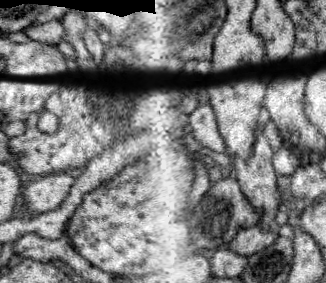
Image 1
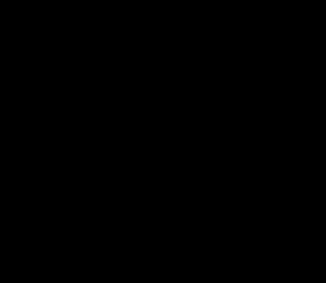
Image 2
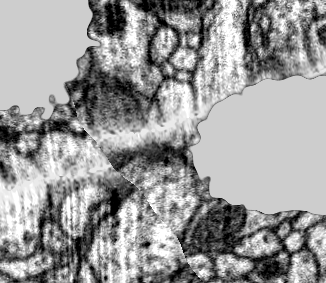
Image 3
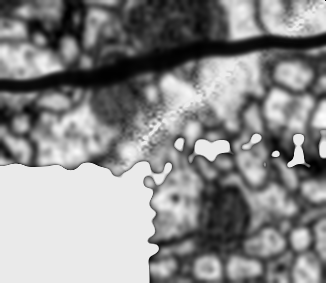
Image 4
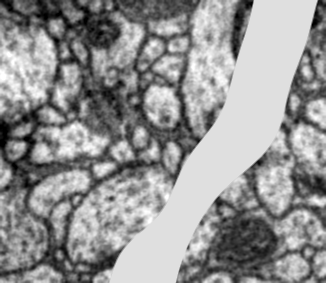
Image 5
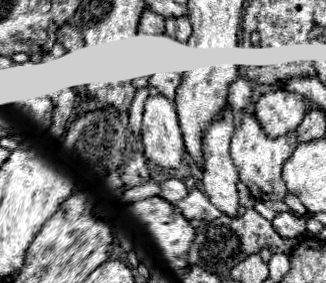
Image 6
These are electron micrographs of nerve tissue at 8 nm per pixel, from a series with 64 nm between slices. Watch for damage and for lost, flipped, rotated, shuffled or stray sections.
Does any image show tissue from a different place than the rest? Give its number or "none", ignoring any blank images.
none

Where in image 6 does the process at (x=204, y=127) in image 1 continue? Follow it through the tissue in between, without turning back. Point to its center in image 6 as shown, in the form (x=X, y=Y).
(x=198, y=207)

